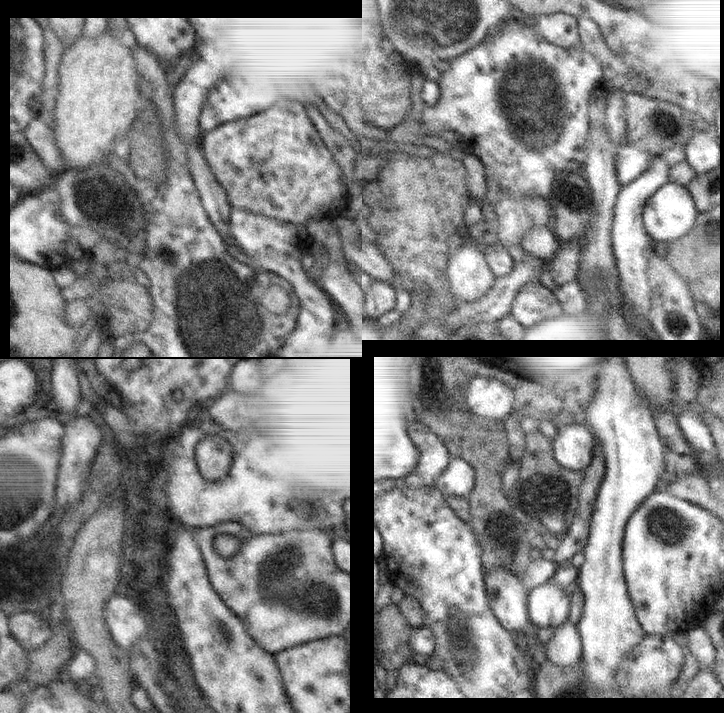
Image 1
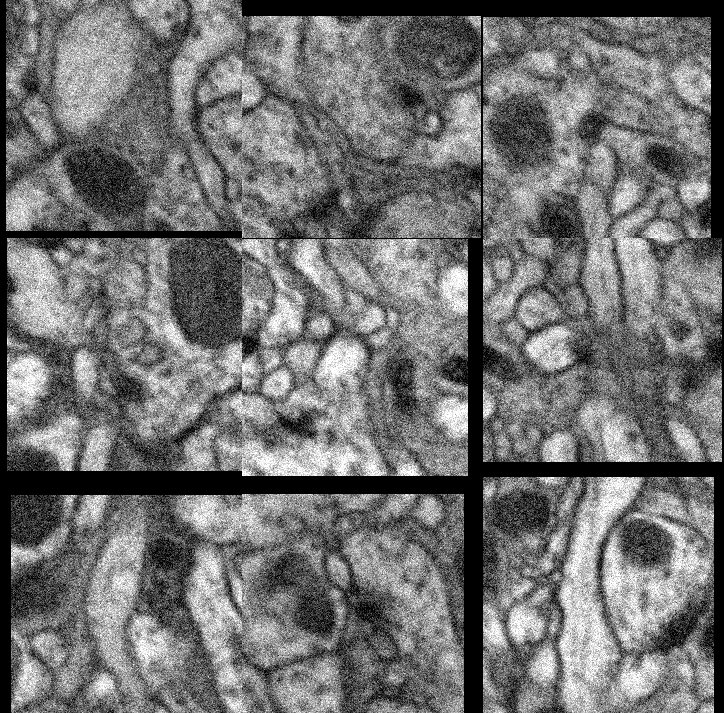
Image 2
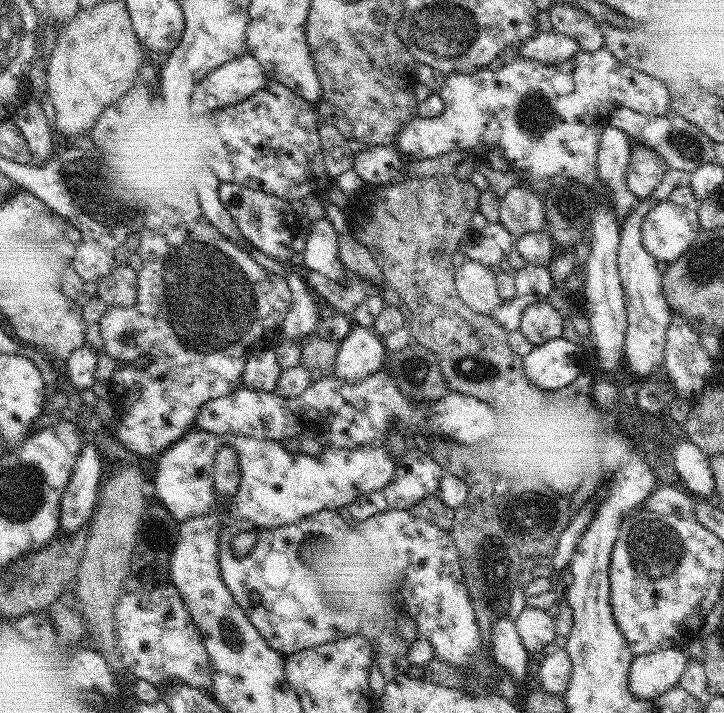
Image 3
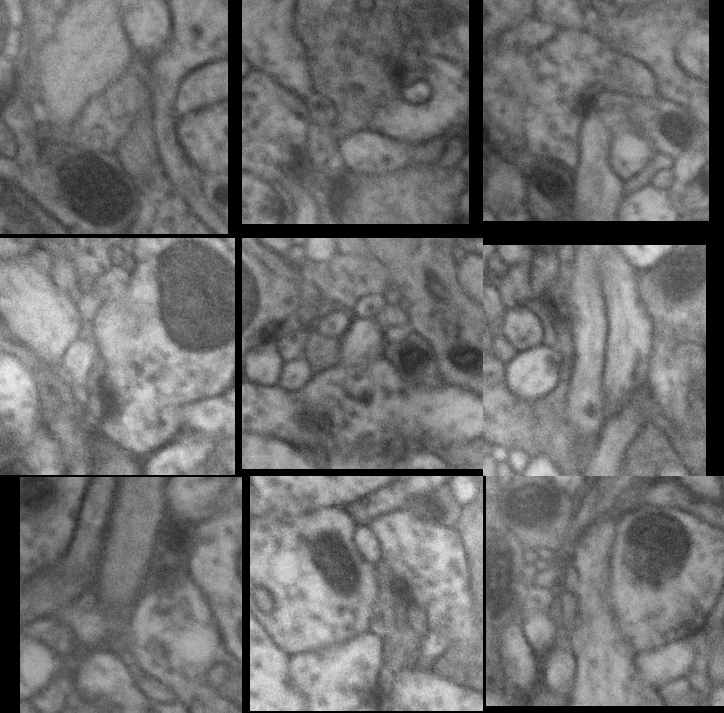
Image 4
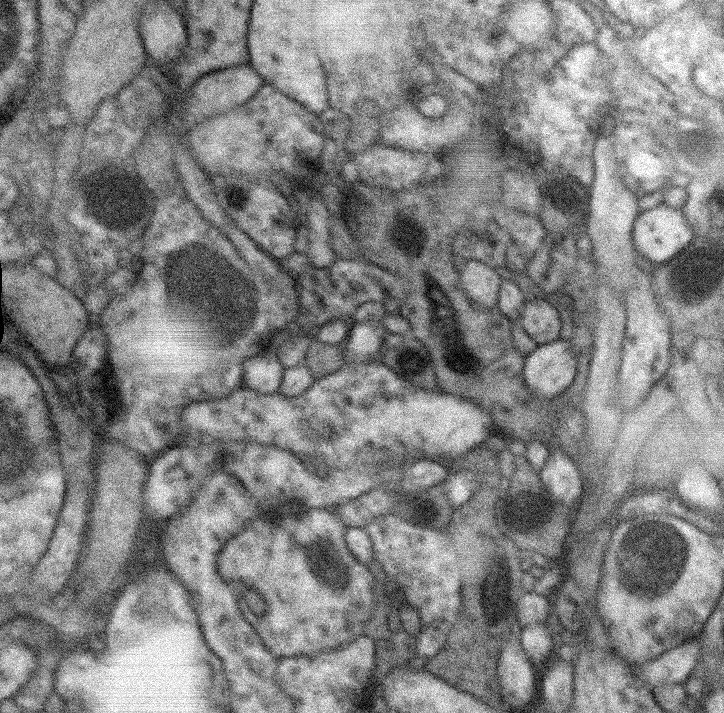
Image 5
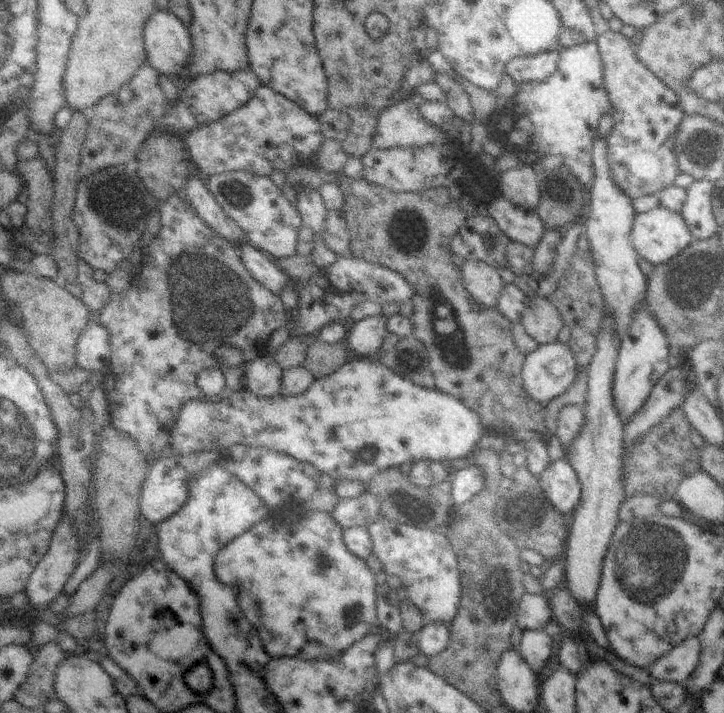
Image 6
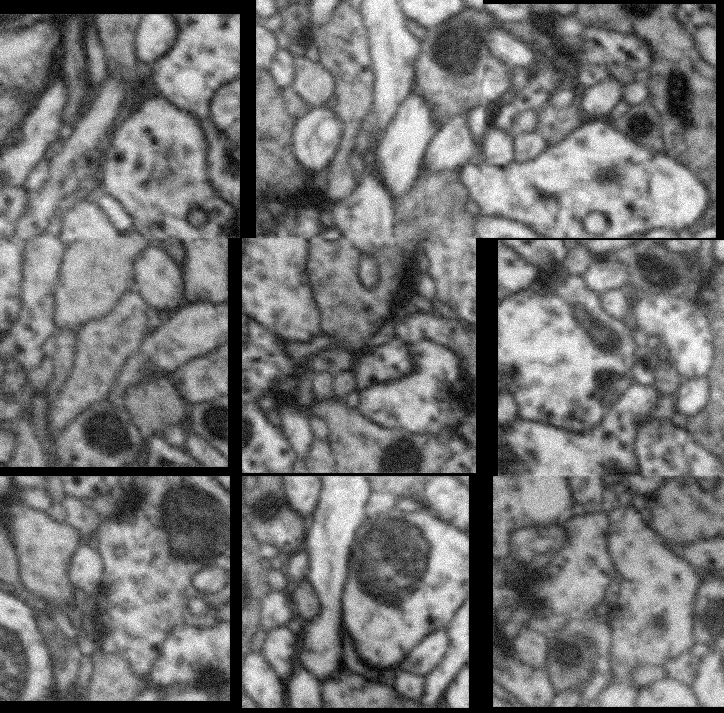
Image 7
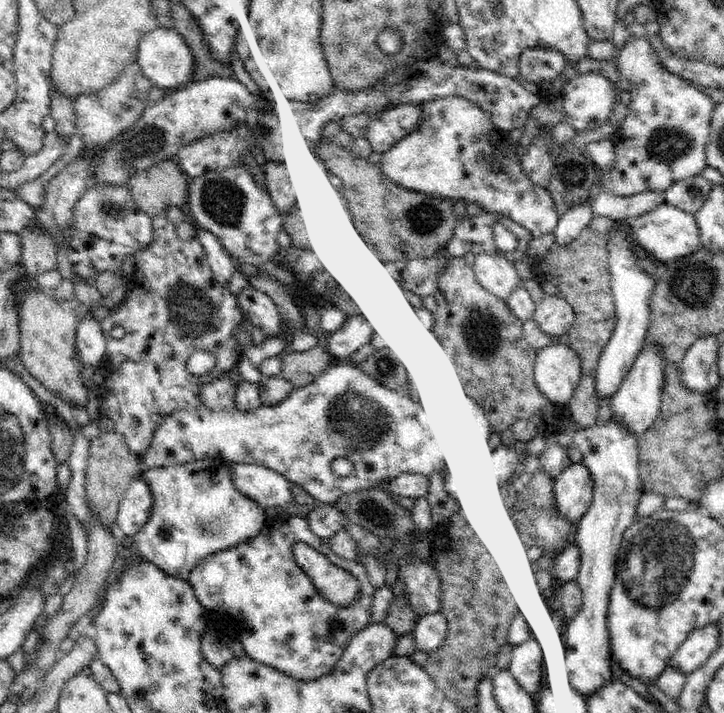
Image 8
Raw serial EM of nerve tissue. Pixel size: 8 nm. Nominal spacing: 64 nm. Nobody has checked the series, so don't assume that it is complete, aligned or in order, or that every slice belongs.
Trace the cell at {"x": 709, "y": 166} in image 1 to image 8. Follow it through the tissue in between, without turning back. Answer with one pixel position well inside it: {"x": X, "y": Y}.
{"x": 719, "y": 228}

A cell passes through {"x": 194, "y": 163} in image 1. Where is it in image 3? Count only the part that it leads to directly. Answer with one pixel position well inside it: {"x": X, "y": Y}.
{"x": 206, "y": 183}

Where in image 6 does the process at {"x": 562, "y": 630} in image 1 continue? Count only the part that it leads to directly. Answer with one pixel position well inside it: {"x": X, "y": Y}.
{"x": 558, "y": 695}

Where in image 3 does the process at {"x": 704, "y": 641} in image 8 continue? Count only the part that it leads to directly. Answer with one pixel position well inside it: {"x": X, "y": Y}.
{"x": 652, "y": 675}

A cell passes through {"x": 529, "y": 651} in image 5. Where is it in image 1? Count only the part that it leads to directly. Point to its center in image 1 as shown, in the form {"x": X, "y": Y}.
{"x": 549, "y": 603}

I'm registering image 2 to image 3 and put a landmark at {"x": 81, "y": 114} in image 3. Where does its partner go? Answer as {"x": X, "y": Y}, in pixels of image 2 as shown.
{"x": 86, "y": 107}

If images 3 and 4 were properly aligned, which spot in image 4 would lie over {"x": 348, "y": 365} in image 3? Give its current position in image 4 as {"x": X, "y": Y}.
{"x": 348, "y": 358}

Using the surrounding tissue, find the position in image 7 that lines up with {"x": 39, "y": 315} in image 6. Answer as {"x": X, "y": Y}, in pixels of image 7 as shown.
{"x": 27, "y": 541}

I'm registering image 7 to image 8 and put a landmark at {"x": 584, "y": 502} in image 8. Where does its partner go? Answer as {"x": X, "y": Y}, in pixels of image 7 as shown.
{"x": 311, "y": 504}

